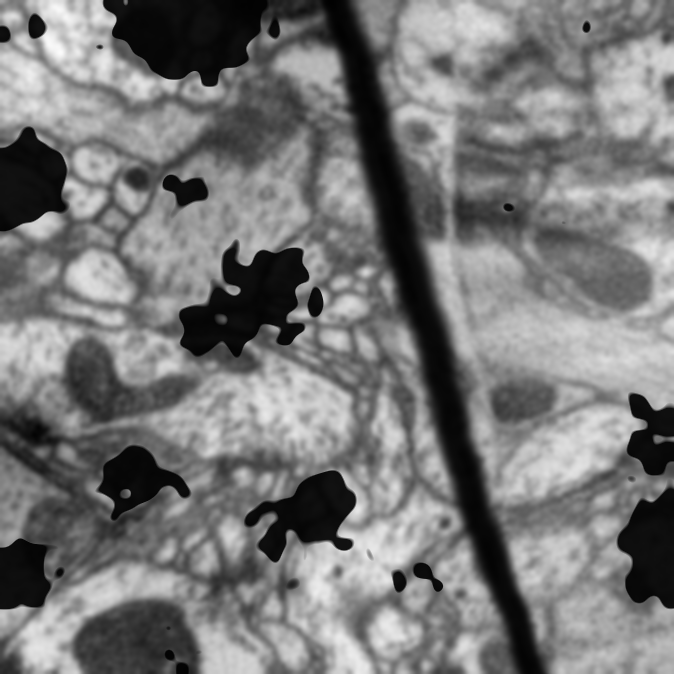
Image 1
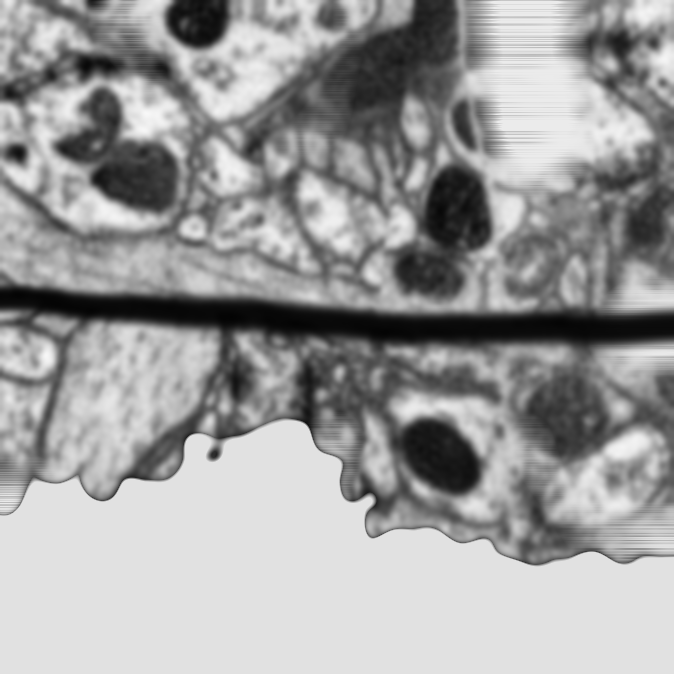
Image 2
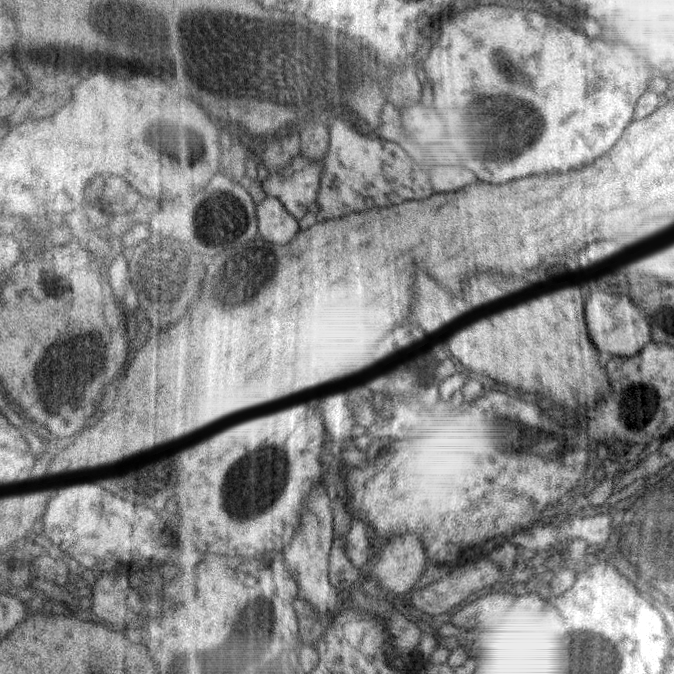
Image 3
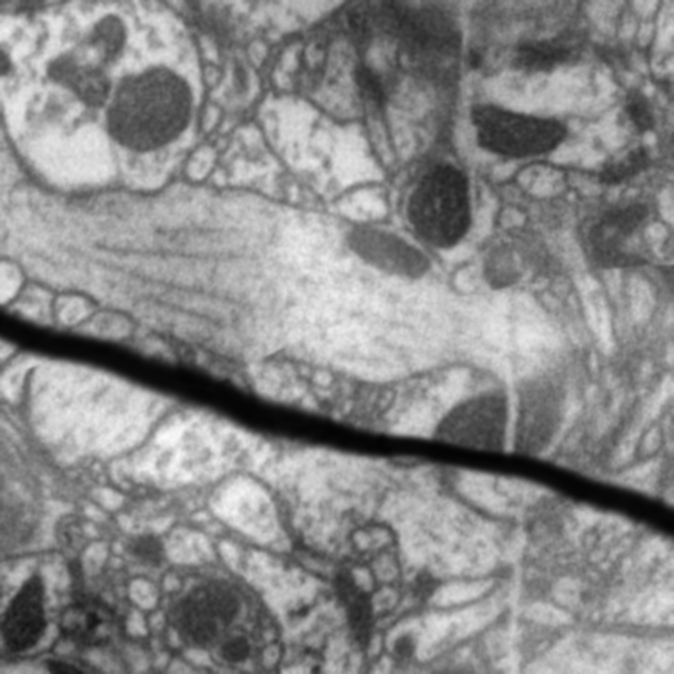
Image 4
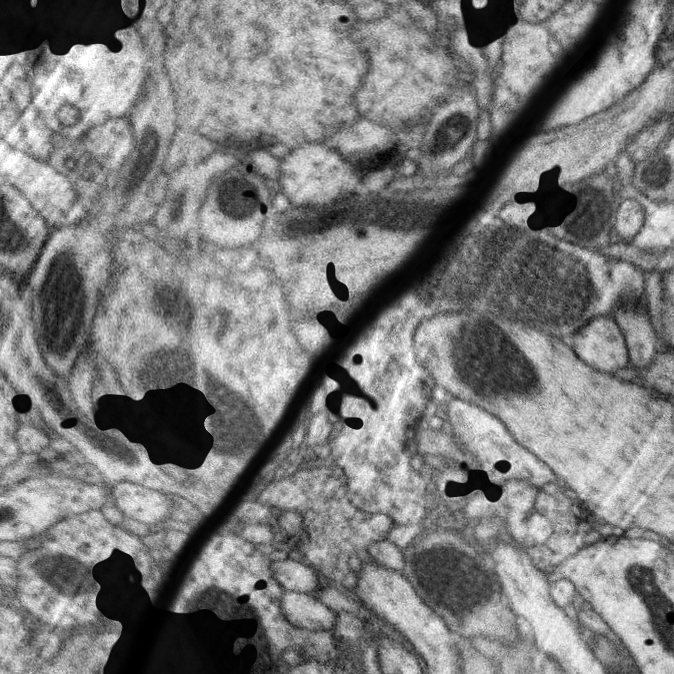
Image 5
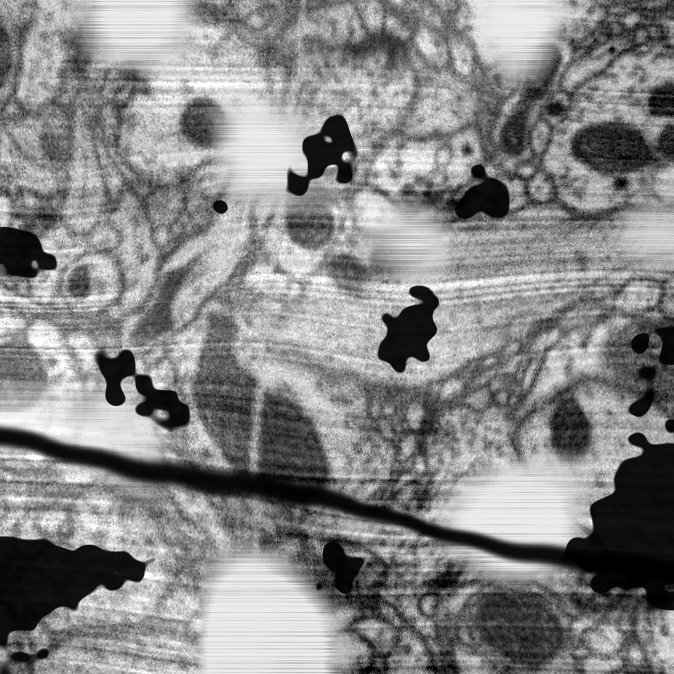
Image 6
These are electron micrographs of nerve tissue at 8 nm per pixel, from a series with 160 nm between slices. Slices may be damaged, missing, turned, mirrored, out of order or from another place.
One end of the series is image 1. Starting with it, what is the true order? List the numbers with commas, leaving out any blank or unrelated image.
1, 3, 2, 4, 6, 5

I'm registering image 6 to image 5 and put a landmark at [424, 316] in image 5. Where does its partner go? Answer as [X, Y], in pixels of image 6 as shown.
[529, 421]

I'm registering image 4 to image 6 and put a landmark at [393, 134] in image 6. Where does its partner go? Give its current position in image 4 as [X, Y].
[352, 120]

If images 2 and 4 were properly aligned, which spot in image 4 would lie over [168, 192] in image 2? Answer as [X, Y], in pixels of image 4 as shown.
[167, 128]

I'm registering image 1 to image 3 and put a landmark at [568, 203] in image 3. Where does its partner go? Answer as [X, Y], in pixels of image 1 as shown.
[111, 118]

